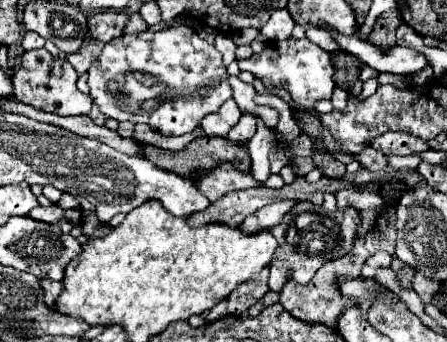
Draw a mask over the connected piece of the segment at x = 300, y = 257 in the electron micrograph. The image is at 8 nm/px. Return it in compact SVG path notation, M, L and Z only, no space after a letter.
M300 202L284 216L284 220L278 226L270 228L270 232L280 244L270 262L270 290L274 292L280 292L284 282L288 280L308 284L320 266L332 262L334 258L350 254L350 250L354 248L354 238L358 236L360 226L358 210L344 208L336 212L314 212L310 208L318 206L314 206L312 202Z

